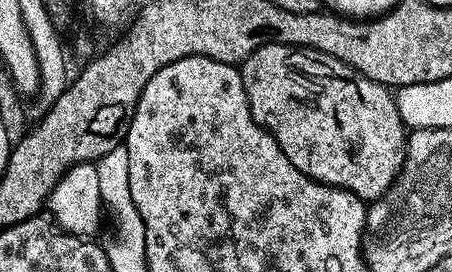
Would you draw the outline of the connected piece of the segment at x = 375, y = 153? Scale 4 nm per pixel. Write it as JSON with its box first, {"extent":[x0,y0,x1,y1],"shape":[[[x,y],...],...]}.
{"extent":[240,44,408,202],"shape":[[[261,44],[248,59],[242,61],[240,71],[244,82],[244,94],[248,98],[252,118],[261,128],[265,128],[269,132],[270,137],[280,146],[280,150],[284,150],[284,158],[288,158],[288,162],[292,162],[292,166],[296,166],[296,170],[300,170],[306,176],[311,176],[314,180],[319,180],[321,184],[330,184],[334,188],[342,188],[345,192],[356,194],[364,202],[380,199],[394,184],[394,179],[398,176],[399,169],[402,168],[402,159],[406,156],[408,129],[402,123],[402,115],[398,109],[395,93],[387,85],[369,80],[364,74],[360,74],[354,68],[349,68],[344,62],[340,62],[328,54],[320,54],[311,48],[293,48],[283,44]]]}

